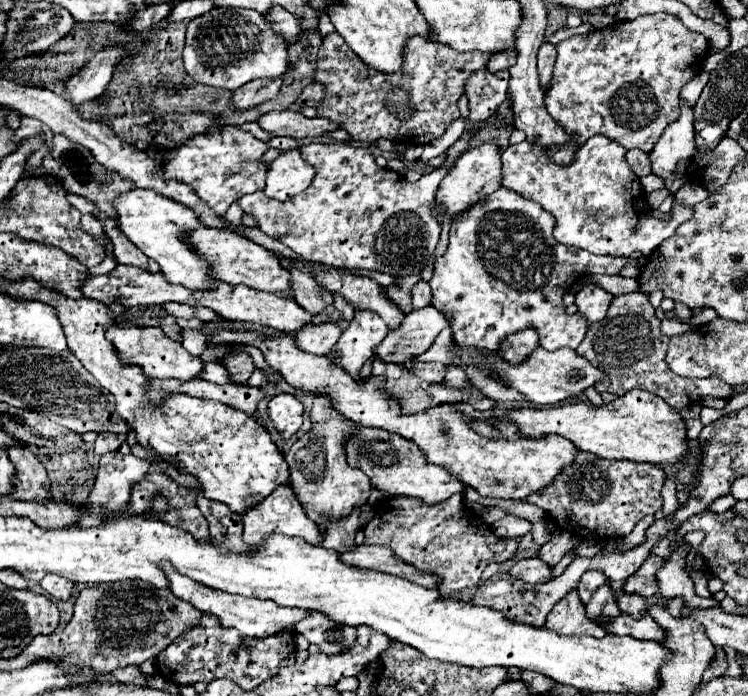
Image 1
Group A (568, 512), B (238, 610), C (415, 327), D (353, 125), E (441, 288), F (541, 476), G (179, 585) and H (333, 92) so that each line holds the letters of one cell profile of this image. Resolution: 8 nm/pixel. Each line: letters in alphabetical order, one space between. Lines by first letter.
A
B G
C
D H
E
F

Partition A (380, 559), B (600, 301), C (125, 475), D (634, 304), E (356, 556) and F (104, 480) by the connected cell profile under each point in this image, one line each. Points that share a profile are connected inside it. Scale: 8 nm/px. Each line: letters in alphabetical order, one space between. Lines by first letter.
A E
B
C F
D

